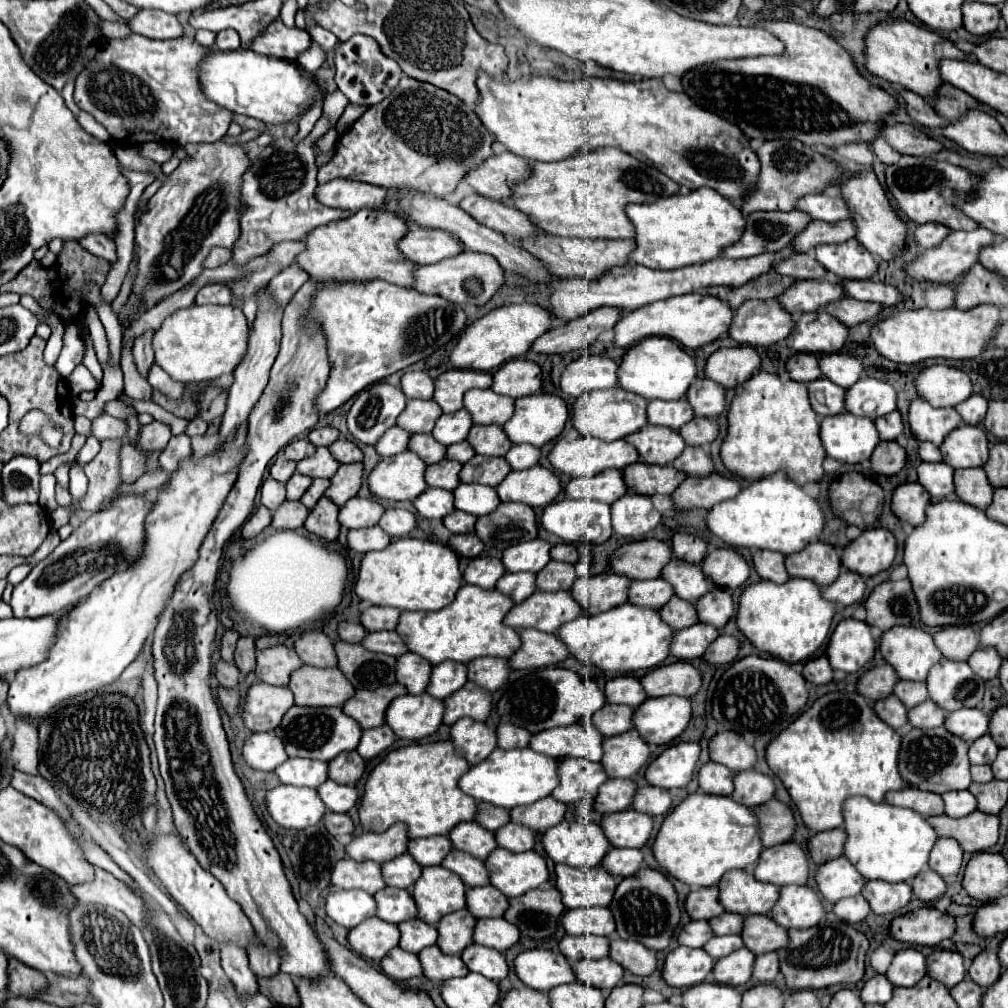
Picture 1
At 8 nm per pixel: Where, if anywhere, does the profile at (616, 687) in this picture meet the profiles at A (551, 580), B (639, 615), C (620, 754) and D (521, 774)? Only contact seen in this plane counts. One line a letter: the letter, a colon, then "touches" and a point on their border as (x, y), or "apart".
A: apart
B: touches (622, 674)
C: apart
D: apart

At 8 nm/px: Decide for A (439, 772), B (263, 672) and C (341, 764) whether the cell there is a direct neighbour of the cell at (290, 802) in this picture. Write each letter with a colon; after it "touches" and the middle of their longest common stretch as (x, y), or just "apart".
A: apart
B: apart
C: apart

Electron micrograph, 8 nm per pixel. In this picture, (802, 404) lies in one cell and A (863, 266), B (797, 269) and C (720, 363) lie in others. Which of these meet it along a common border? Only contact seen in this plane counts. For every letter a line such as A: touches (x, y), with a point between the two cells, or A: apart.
A: apart
B: apart
C: touches (749, 378)

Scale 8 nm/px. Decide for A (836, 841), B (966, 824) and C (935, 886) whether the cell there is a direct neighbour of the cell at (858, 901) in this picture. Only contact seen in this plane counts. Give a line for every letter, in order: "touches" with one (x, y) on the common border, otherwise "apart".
A: apart
B: apart
C: apart

